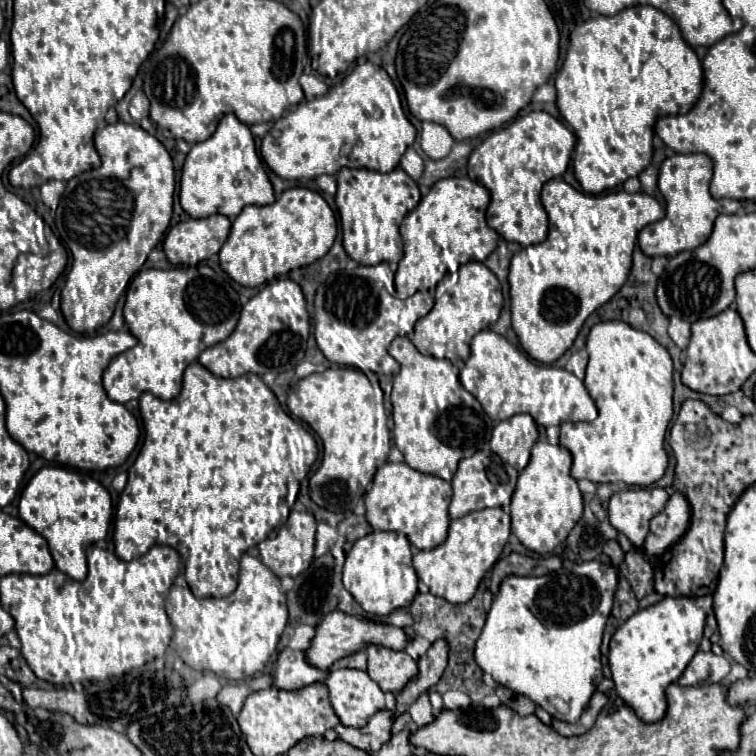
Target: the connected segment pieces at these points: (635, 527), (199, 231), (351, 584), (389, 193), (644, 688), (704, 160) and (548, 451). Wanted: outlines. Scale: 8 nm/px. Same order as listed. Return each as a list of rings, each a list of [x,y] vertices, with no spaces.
[[[629,488],[610,498],[608,518],[610,524],[626,534],[634,546],[640,546],[648,534],[648,522],[668,501],[662,488]]]
[[[222,214],[186,220],[172,226],[164,238],[164,252],[175,266],[196,266],[218,254],[230,234],[232,222]]]
[[[372,532],[360,538],[346,554],[342,580],[344,588],[366,612],[384,616],[396,608],[408,608],[418,592],[418,576],[412,566],[412,548],[408,538],[398,532]]]
[[[342,168],[338,172],[338,192],[336,192],[336,206],[340,212],[340,222],[342,222],[342,240],[344,240],[344,250],[352,260],[358,264],[380,264],[380,262],[398,262],[402,258],[402,238],[400,238],[400,224],[404,216],[414,210],[420,202],[422,194],[418,184],[402,170],[396,168],[392,172],[374,172],[366,168]]]
[[[710,596],[664,598],[628,618],[610,640],[610,670],[618,696],[644,722],[658,722],[666,712],[666,688],[680,678],[698,652],[704,636],[706,614],[712,610]]]
[[[674,154],[666,158],[660,166],[658,188],[666,200],[666,216],[650,226],[646,226],[638,244],[646,256],[676,256],[684,250],[694,250],[702,246],[712,234],[714,220],[720,214],[736,214],[740,208],[738,200],[716,200],[708,192],[712,178],[712,160],[706,154]]]
[[[536,442],[528,466],[518,476],[518,486],[512,496],[510,516],[512,534],[538,554],[550,554],[570,534],[572,526],[582,518],[584,502],[578,490],[578,482],[570,476],[572,454],[560,446]]]

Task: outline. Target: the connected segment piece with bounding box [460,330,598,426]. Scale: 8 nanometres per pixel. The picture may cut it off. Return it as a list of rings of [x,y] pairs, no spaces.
[[[482,330],[472,338],[470,358],[460,372],[460,382],[472,396],[476,396],[486,414],[496,422],[522,412],[530,414],[538,426],[590,422],[598,416],[596,404],[586,386],[572,372],[532,362],[514,344],[492,330]]]

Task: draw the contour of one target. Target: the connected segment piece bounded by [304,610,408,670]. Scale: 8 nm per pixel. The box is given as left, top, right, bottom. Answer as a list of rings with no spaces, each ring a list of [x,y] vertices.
[[[334,610],[322,618],[322,622],[318,624],[316,634],[310,642],[310,648],[304,654],[312,666],[316,666],[320,670],[328,670],[336,660],[350,656],[358,650],[364,650],[368,644],[378,644],[378,646],[386,646],[392,650],[404,650],[406,642],[408,642],[408,638],[406,638],[402,628],[394,628],[394,626],[386,626],[386,624],[374,624],[370,620],[362,620],[356,616],[348,616],[340,610]]]

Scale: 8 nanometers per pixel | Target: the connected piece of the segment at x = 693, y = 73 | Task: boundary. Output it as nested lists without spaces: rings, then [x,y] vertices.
[[[632,6],[622,10],[616,16],[596,16],[590,18],[586,22],[582,22],[580,26],[576,26],[570,34],[570,48],[566,54],[566,60],[562,64],[562,68],[556,74],[556,90],[558,90],[558,110],[562,114],[562,118],[572,126],[578,144],[574,150],[574,174],[580,182],[580,186],[584,188],[584,192],[588,194],[600,194],[606,190],[612,190],[616,186],[622,186],[624,180],[638,176],[642,170],[646,170],[646,166],[652,160],[652,138],[654,138],[654,122],[660,116],[666,114],[686,114],[688,110],[692,110],[700,98],[702,92],[702,82],[704,82],[704,72],[702,72],[702,64],[696,56],[696,52],[684,42],[680,28],[674,24],[674,20],[670,16],[666,16],[664,12],[656,10],[654,6]]]

